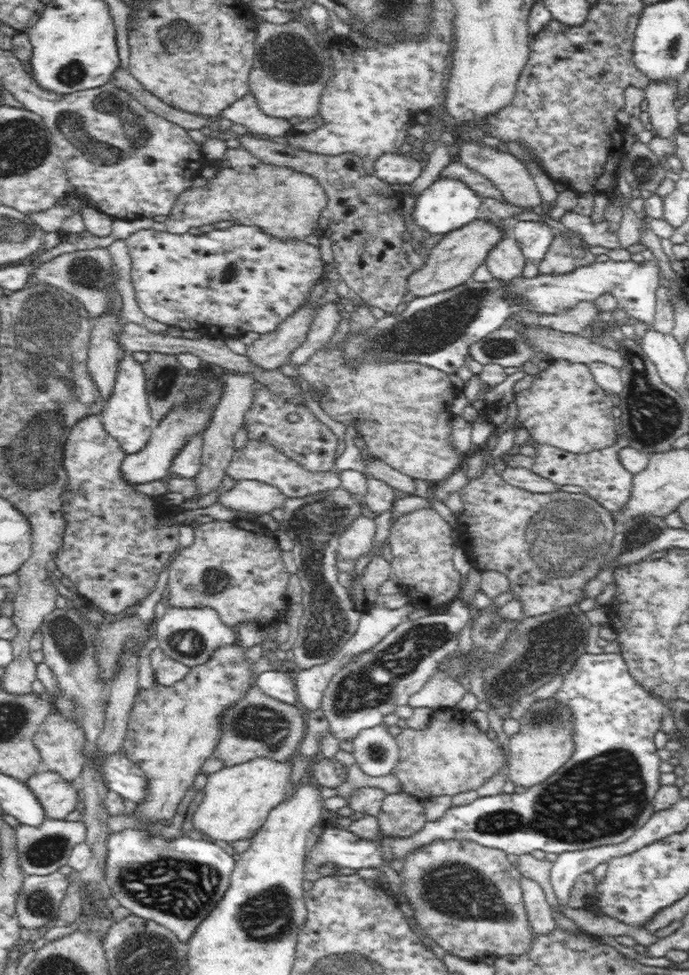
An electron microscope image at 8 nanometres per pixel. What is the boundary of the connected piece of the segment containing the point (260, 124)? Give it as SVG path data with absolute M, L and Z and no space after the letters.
M249 92L232 104L228 109L219 113L219 118L228 118L236 124L244 124L249 134L263 136L268 134L271 138L281 139L286 132L291 130L288 119L267 116L258 107L255 97Z

